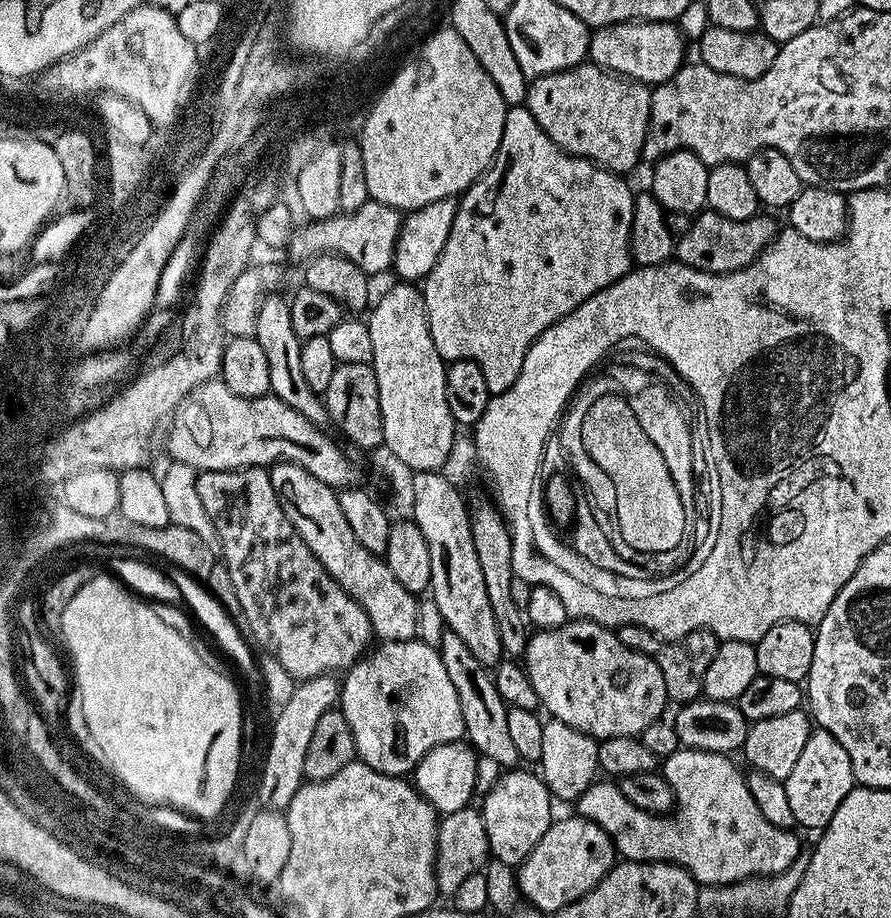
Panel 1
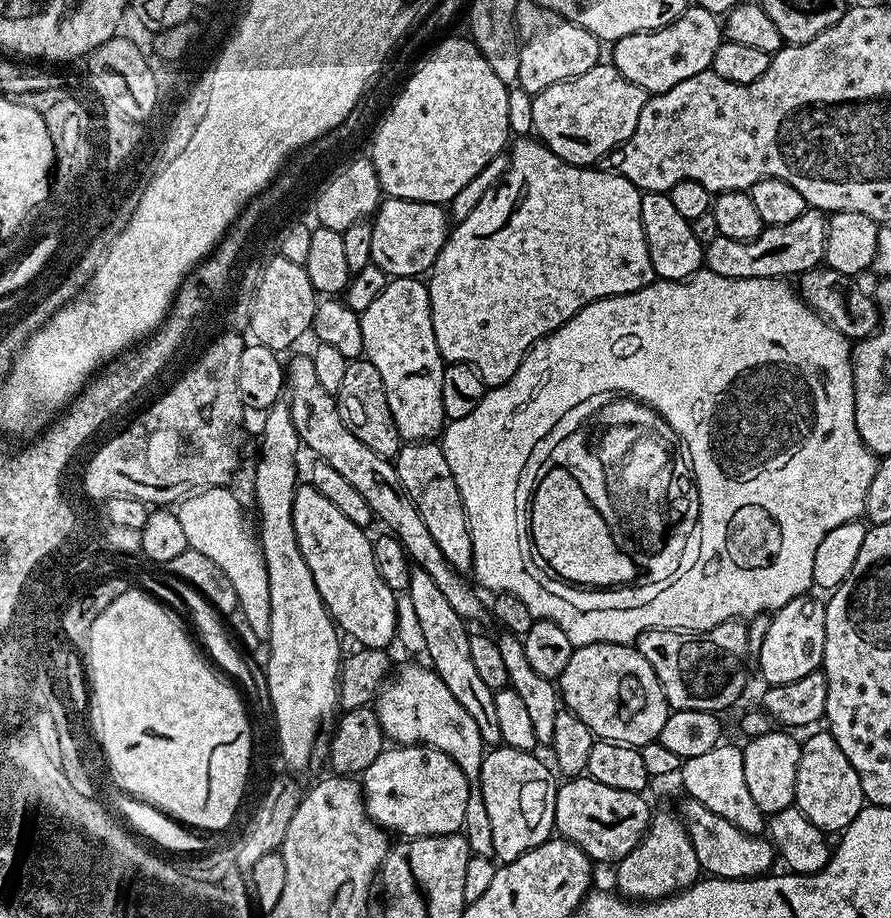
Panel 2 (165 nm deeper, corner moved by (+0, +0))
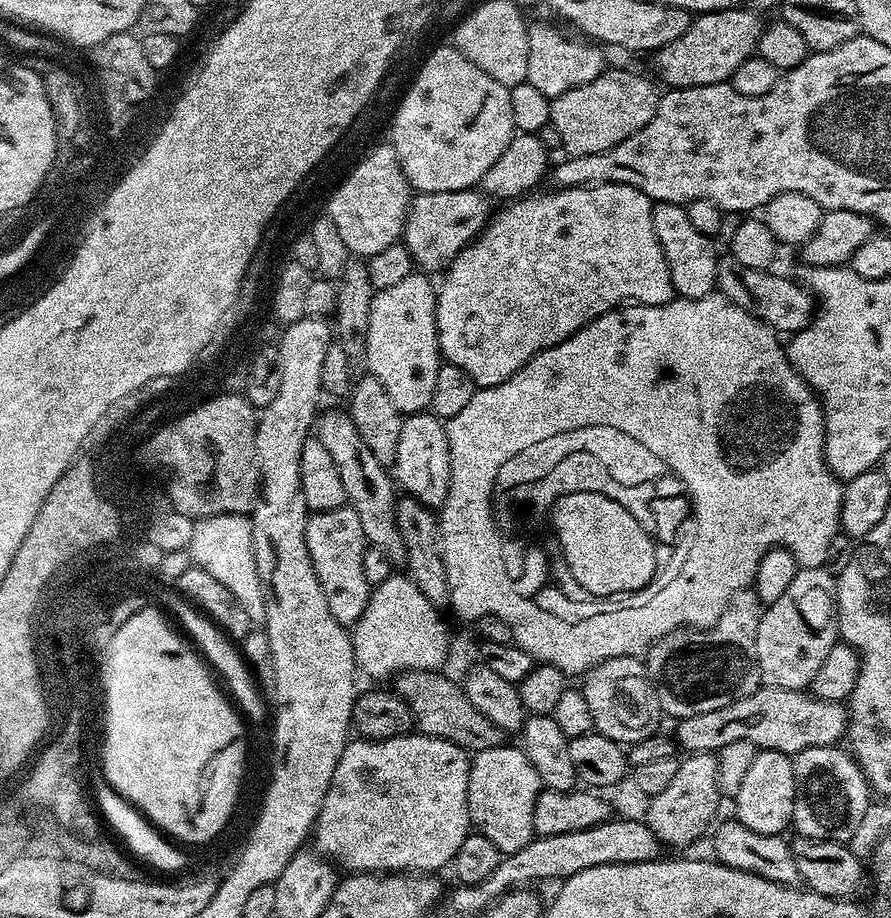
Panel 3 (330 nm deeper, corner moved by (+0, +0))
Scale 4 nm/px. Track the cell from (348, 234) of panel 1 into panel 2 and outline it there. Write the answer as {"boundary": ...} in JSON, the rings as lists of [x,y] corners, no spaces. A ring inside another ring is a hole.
{"boundary":[[[406,198],[381,199],[380,206],[371,217],[370,223],[372,263],[378,265],[389,278],[423,277],[438,258],[450,231],[449,213],[441,205],[414,202]]]}

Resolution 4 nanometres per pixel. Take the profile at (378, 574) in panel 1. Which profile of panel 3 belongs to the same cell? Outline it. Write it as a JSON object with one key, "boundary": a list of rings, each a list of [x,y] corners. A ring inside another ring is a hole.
{"boundary":[[[350,506],[313,512],[308,517],[304,533],[306,550],[310,550],[310,562],[314,562],[314,570],[318,574],[322,594],[326,594],[326,606],[330,606],[330,614],[334,614],[339,624],[354,626],[362,618],[370,595],[370,586],[362,570],[366,541],[362,534],[362,522],[358,522],[358,514],[354,514]]]}

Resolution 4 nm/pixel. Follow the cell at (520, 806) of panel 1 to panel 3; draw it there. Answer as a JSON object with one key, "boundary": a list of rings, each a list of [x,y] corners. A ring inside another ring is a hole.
{"boundary":[[[502,743],[497,748],[477,752],[468,765],[468,819],[471,827],[490,838],[501,854],[522,850],[522,846],[534,838],[534,802],[538,802],[538,794],[542,791],[538,770],[530,766],[530,758],[526,758],[523,747],[508,747],[507,743]]]}

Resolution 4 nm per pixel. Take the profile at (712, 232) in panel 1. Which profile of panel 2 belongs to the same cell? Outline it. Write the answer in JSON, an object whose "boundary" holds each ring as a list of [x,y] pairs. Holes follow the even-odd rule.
{"boundary":[[[808,208],[794,222],[769,224],[758,234],[758,238],[738,242],[734,238],[717,236],[704,245],[703,267],[713,277],[721,280],[749,280],[750,278],[798,278],[811,268],[821,267],[826,250],[828,222],[825,213],[817,208]]]}

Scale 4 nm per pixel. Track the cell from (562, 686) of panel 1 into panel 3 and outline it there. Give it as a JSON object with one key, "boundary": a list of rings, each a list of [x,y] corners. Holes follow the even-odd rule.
{"boundary":[[[619,656],[595,664],[583,677],[582,691],[590,705],[592,727],[614,742],[631,746],[648,736],[657,735],[662,717],[660,699],[646,671],[635,656]]]}

